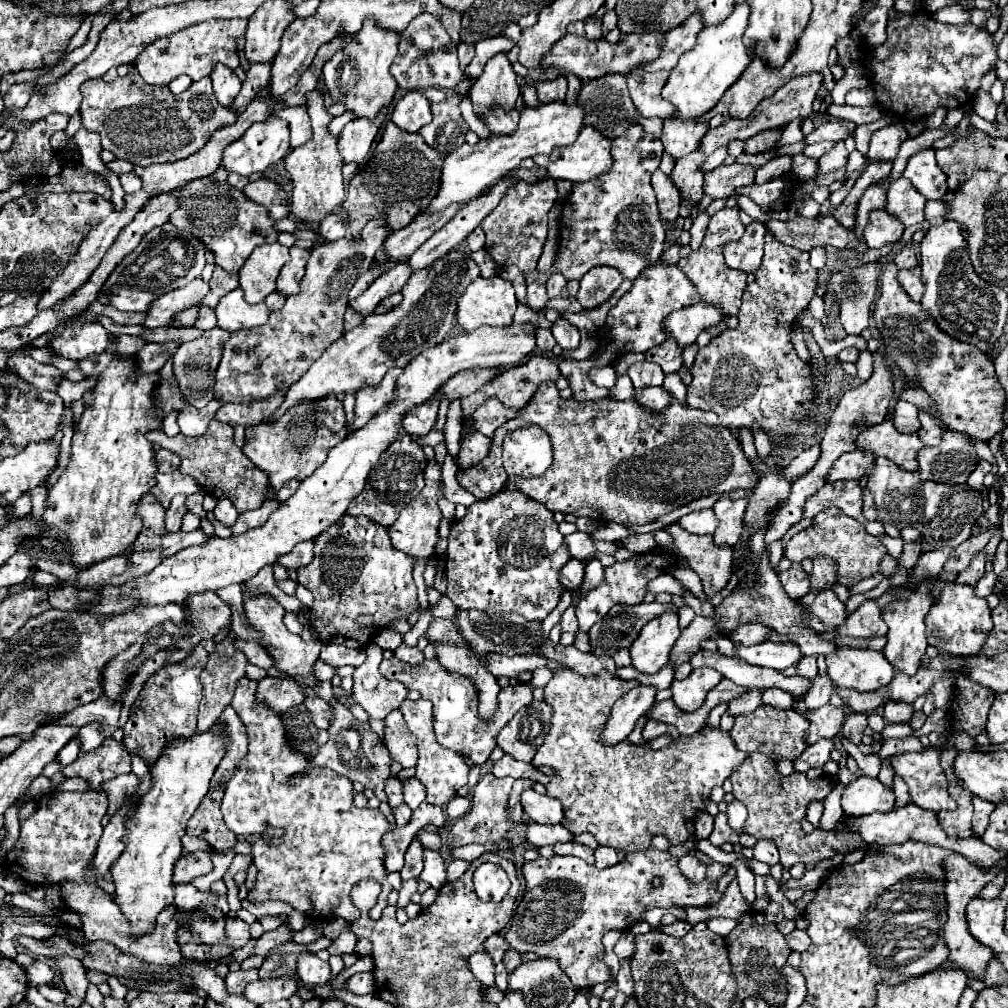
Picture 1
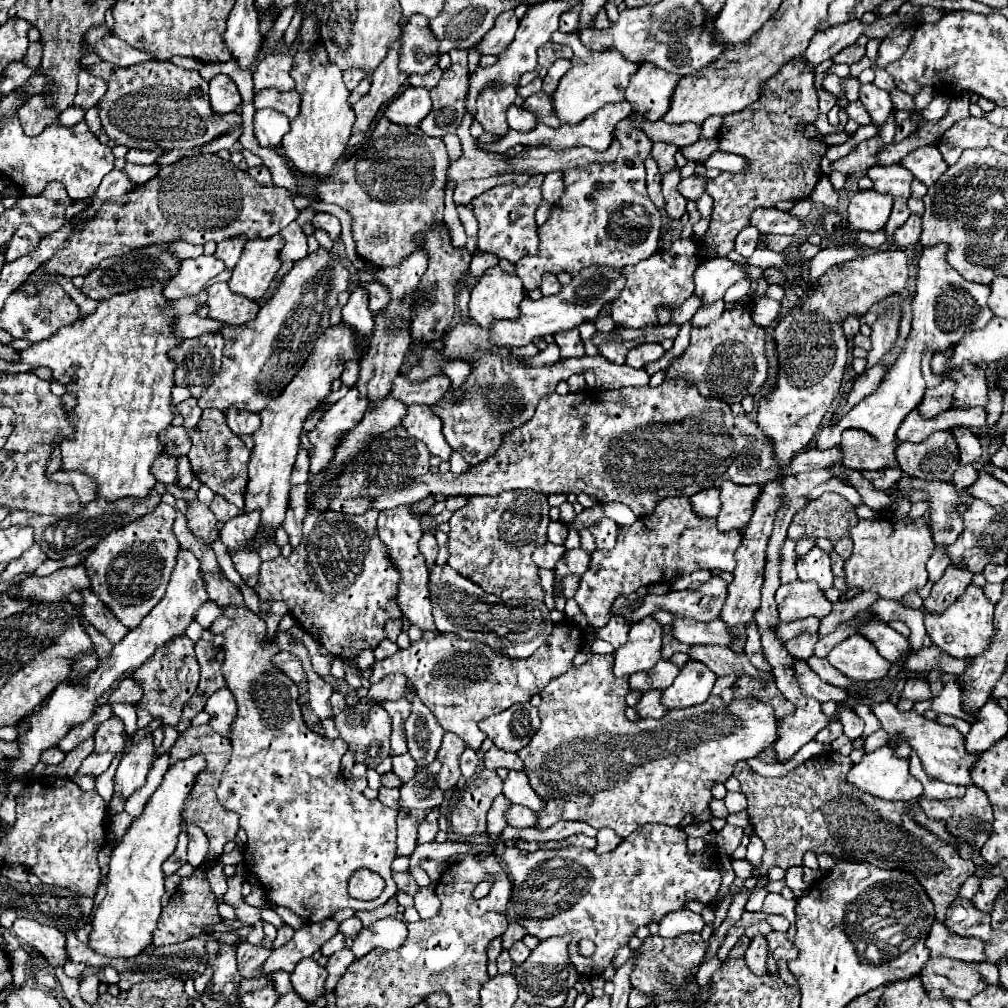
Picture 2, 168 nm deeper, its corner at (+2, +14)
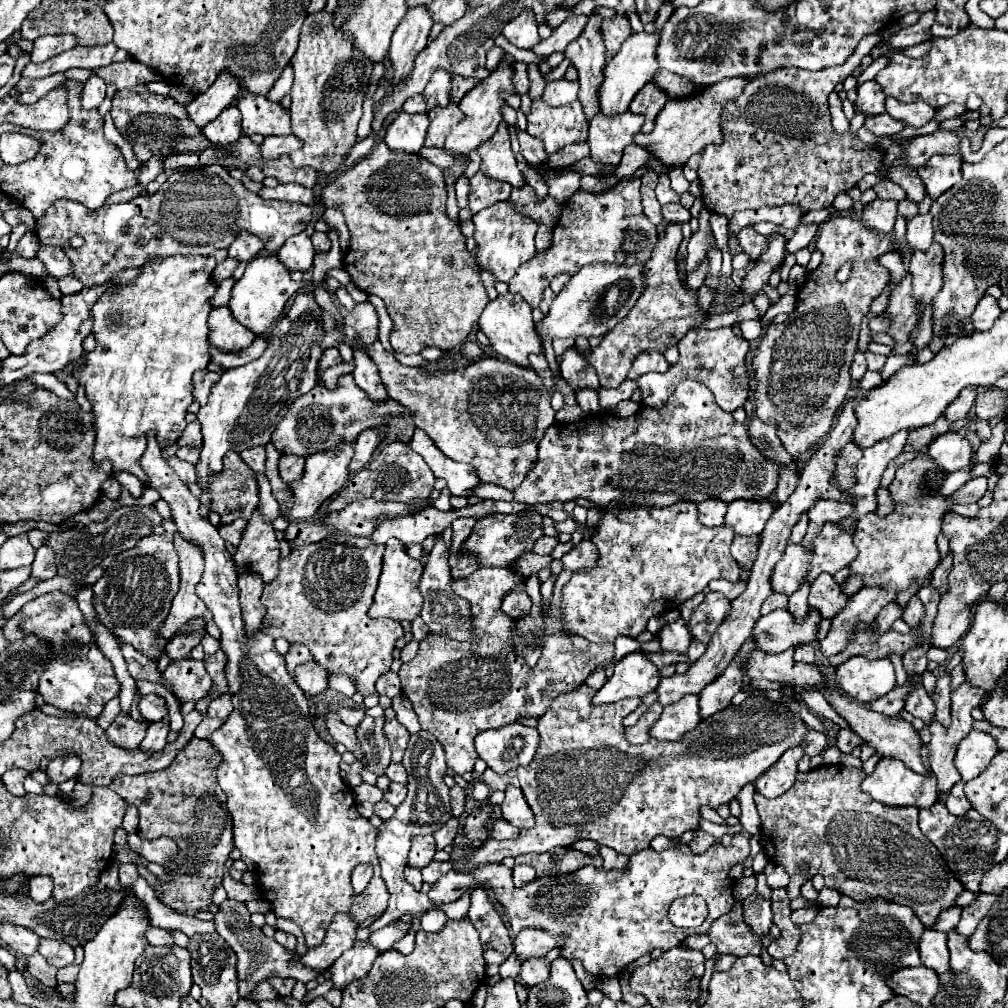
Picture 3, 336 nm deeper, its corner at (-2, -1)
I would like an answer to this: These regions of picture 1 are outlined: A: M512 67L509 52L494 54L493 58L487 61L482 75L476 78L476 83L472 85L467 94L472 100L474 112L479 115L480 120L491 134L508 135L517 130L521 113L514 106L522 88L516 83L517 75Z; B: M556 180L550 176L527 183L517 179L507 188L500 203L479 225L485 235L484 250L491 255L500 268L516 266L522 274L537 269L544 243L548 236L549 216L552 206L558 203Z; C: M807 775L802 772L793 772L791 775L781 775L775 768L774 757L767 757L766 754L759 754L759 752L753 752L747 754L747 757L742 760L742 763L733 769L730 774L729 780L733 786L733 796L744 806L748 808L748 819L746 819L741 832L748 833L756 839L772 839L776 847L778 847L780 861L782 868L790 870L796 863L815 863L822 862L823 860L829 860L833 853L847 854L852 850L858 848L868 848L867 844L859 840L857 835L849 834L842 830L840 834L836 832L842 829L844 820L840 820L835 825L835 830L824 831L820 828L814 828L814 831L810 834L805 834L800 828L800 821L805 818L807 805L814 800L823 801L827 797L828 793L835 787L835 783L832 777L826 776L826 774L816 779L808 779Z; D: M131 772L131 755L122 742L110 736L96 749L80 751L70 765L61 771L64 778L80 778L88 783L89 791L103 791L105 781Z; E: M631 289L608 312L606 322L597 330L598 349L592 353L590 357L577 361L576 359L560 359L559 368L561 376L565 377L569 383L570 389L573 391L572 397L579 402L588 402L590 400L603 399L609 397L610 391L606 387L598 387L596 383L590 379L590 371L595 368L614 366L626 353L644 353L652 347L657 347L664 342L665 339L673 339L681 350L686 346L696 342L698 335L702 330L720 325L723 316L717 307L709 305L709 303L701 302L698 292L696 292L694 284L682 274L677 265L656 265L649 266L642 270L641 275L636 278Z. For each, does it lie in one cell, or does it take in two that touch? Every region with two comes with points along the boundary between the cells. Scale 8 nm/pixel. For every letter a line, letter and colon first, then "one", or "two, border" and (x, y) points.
A: two, border (514, 109), (508, 110), (501, 105), (495, 105), (487, 107), (479, 114)
B: one
C: one
D: one
E: two, border (700, 302), (673, 310), (663, 319), (661, 326), (667, 337)

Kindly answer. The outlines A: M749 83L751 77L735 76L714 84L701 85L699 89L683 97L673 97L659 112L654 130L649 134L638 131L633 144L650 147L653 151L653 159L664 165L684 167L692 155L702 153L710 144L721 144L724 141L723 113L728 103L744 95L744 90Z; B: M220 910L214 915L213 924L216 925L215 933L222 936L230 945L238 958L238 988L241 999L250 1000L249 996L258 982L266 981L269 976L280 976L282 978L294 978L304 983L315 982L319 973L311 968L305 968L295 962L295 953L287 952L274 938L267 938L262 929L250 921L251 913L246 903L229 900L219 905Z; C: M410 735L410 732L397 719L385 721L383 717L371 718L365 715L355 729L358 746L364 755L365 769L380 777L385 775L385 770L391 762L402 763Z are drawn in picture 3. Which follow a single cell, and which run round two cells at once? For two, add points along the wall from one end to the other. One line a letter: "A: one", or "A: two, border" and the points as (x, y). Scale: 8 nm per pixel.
A: one
B: one
C: two, border (385, 721), (382, 728), (390, 746), (391, 761)

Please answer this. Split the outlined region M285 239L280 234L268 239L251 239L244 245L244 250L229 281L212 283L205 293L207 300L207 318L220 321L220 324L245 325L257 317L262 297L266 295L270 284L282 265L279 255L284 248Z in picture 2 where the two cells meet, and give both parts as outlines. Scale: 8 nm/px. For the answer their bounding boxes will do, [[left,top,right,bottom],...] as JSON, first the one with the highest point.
[[227,234,285,303],[205,283,260,325]]

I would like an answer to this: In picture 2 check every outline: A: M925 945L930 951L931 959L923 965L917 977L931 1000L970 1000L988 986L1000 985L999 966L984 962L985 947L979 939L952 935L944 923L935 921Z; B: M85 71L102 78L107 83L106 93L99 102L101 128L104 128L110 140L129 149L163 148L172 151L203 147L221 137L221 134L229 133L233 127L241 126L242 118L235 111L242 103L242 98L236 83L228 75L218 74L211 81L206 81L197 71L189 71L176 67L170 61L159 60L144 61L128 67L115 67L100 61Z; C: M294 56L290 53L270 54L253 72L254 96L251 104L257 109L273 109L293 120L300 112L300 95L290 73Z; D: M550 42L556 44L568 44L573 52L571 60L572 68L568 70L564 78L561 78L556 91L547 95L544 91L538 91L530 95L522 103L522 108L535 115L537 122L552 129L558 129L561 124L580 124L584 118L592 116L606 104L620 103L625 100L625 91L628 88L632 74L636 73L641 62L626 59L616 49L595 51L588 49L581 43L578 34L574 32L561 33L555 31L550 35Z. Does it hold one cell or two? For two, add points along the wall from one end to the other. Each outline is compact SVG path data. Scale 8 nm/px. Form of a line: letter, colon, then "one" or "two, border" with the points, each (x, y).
A: two, border (931, 958), (934, 956), (945, 956), (957, 960), (983, 962)
B: two, border (209, 81), (207, 95), (210, 107), (220, 114), (234, 112)
C: two, border (294, 90), (282, 91), (275, 87), (267, 87), (255, 92)
D: two, border (551, 95), (553, 114), (561, 123)

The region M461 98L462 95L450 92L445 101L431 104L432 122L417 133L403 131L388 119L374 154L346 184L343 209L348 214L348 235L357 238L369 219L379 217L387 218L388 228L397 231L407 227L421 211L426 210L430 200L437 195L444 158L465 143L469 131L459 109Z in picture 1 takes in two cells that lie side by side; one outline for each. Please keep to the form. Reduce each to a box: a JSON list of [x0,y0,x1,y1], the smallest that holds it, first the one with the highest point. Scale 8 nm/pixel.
[[419,92,469,154],[343,119,447,238]]

